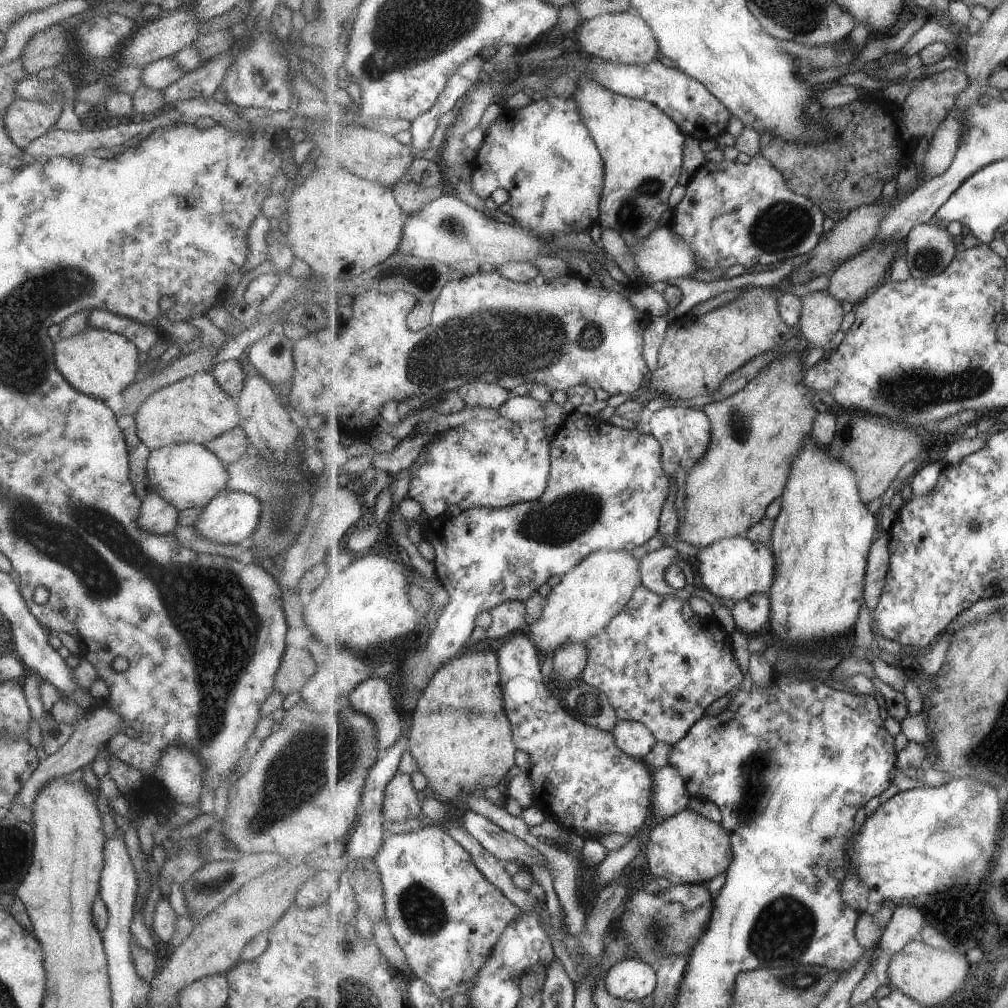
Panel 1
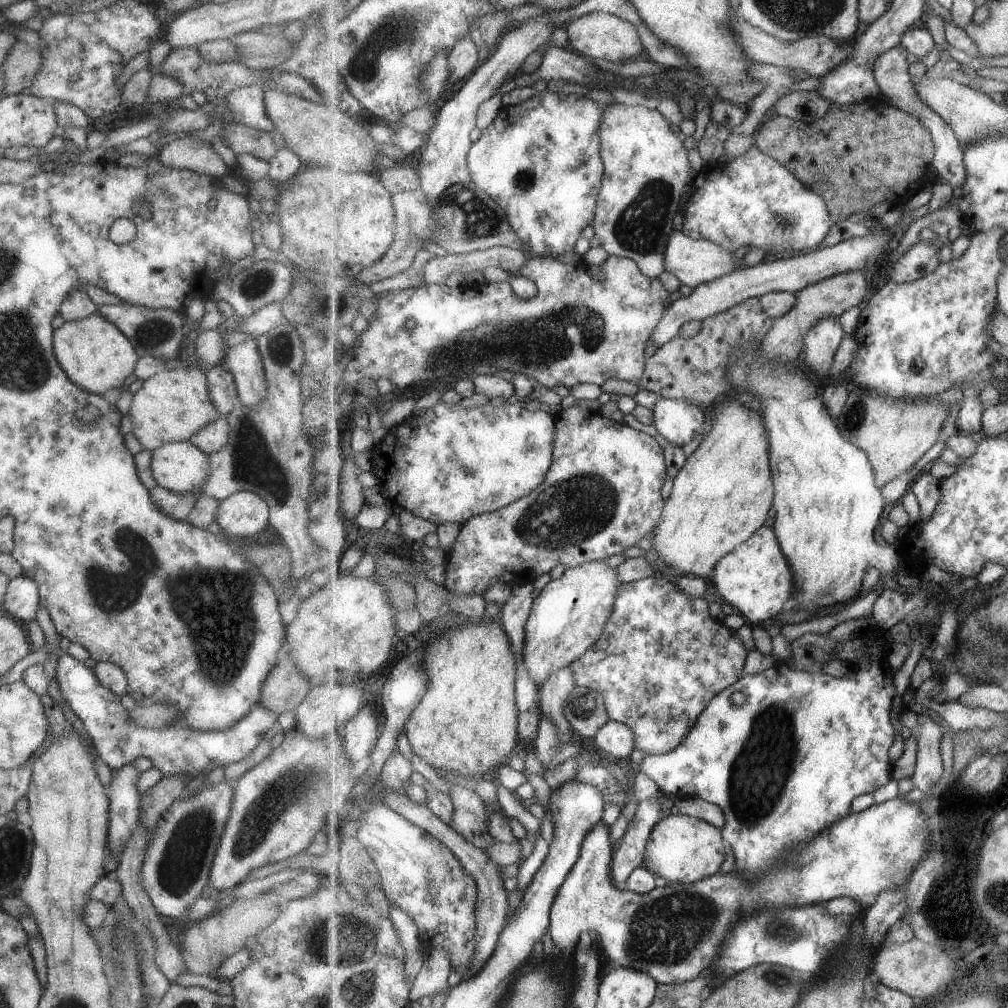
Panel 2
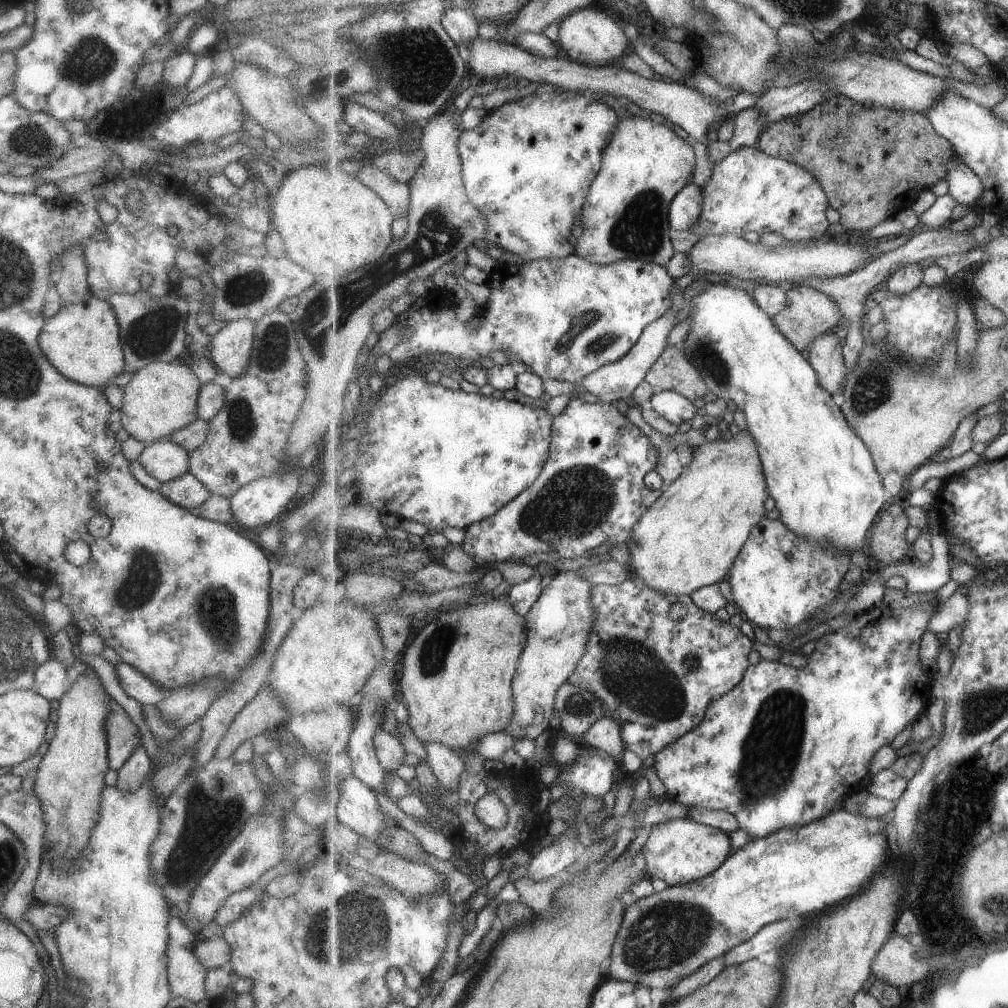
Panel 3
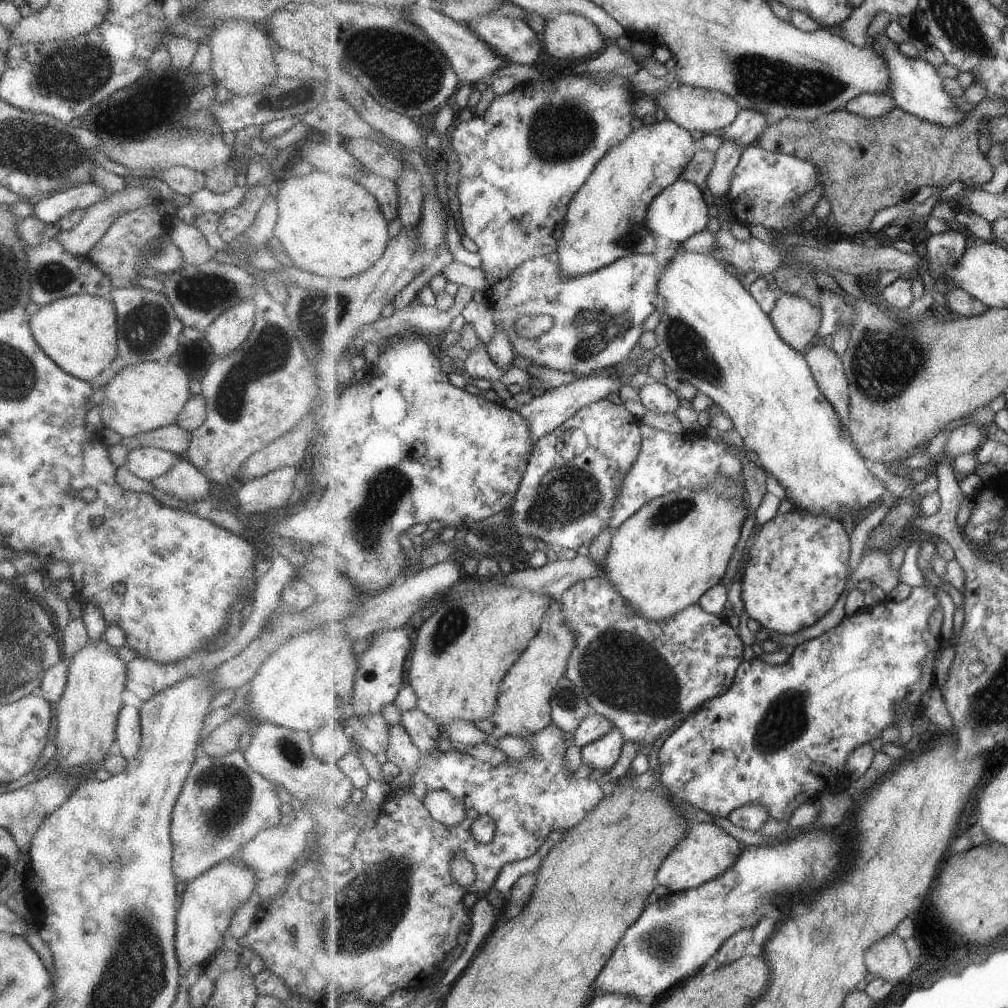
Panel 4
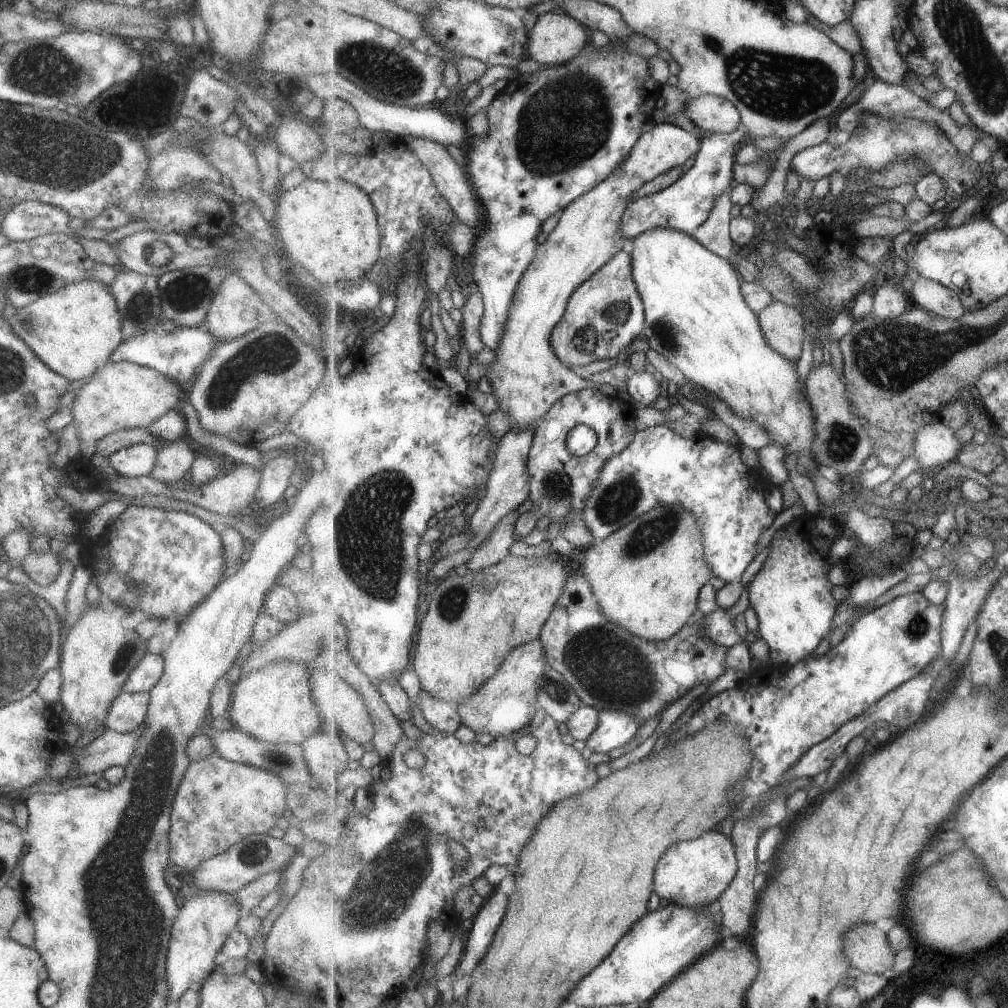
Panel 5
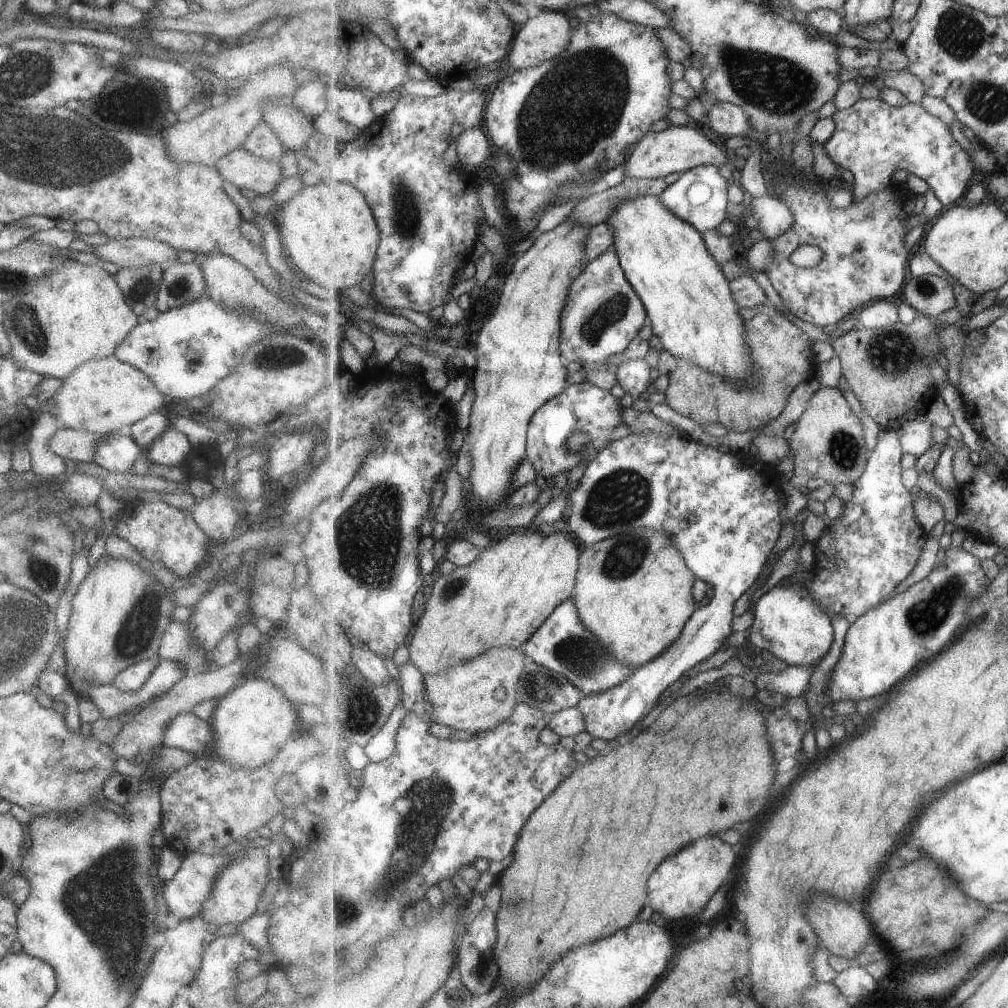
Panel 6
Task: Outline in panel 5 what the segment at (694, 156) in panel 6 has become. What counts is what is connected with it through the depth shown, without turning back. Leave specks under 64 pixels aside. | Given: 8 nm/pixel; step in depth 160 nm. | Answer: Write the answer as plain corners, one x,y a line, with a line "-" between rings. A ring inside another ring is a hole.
659,123
654,125
652,129
647,132
644,132
640,136
640,140
636,142
636,145
632,148
631,154
625,158
625,160
616,168
615,172
611,174
611,176
607,177
603,182
600,182
592,191
588,193
582,194
579,198
576,198
575,201
572,202
571,205
567,205
560,214
560,218
558,220
557,226
549,233
546,241
541,244
537,256
533,259
533,262
529,265
529,268
524,272
522,279
520,280
520,284
518,285
518,289
514,294
514,298
512,299
512,305
509,313
509,320
506,326
506,333
503,335
500,347
498,348
496,353
496,361
488,364
490,366
490,370
488,371
487,378
491,379
493,384
493,392
491,395
495,396
497,402
499,403
499,409
502,409
509,416
509,422
511,422
511,428
516,426
527,426
532,425
535,421
539,421
542,416
545,416
551,410
551,407
559,402
561,398
565,395
576,393
582,391
586,388
595,388
591,379
581,378
581,376
577,376
575,372
571,372
567,365
556,355
554,348
552,347
552,332
553,329
556,328
557,325
560,324
561,319
564,317
565,311
568,309
569,299
572,297
572,294
576,292
577,288
581,286
585,281
588,281
598,270
601,270
603,266
605,266
618,252
621,252
623,249
630,246
630,240
624,235
622,231
622,220
626,215
627,209
629,205
636,199
636,192
639,192
645,184
651,182
654,178
657,178
660,174
671,170
672,168
683,166
691,156
695,156
700,152
700,148
702,145
702,140
699,140
693,132
687,132
687,130
683,130
679,126
676,126
673,123

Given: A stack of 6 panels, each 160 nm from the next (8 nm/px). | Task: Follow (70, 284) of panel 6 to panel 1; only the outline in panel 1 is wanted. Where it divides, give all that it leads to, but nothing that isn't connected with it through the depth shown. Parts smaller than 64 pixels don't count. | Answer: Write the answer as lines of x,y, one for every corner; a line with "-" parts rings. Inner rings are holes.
86,326
73,336
52,345
53,364
59,374
77,392
112,403
116,396
133,383
139,362
137,349
129,339
103,329

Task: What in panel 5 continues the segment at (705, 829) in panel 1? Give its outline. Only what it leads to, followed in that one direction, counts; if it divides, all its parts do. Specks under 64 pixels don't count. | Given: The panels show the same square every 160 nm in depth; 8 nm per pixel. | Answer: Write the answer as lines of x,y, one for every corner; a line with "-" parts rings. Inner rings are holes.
711,830
700,837
678,842
667,850
656,866
654,892
659,898
684,907
706,907
721,898
735,880
738,869
733,839

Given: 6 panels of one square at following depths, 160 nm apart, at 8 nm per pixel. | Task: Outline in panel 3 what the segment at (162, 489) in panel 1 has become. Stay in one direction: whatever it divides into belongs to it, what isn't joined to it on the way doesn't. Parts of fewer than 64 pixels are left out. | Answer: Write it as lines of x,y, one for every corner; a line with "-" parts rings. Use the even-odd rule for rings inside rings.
170,440
146,444
136,460
149,476
160,483
188,472
188,452

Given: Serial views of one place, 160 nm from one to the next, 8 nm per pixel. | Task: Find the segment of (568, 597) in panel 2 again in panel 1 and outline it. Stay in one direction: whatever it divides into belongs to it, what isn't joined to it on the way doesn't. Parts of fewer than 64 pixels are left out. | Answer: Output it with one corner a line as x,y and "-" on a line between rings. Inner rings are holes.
599,550
585,558
579,566
562,577
559,584
544,598
541,612
527,627
537,650
544,655
555,652
567,642
588,642
604,630
632,602
641,580
641,562
627,550

